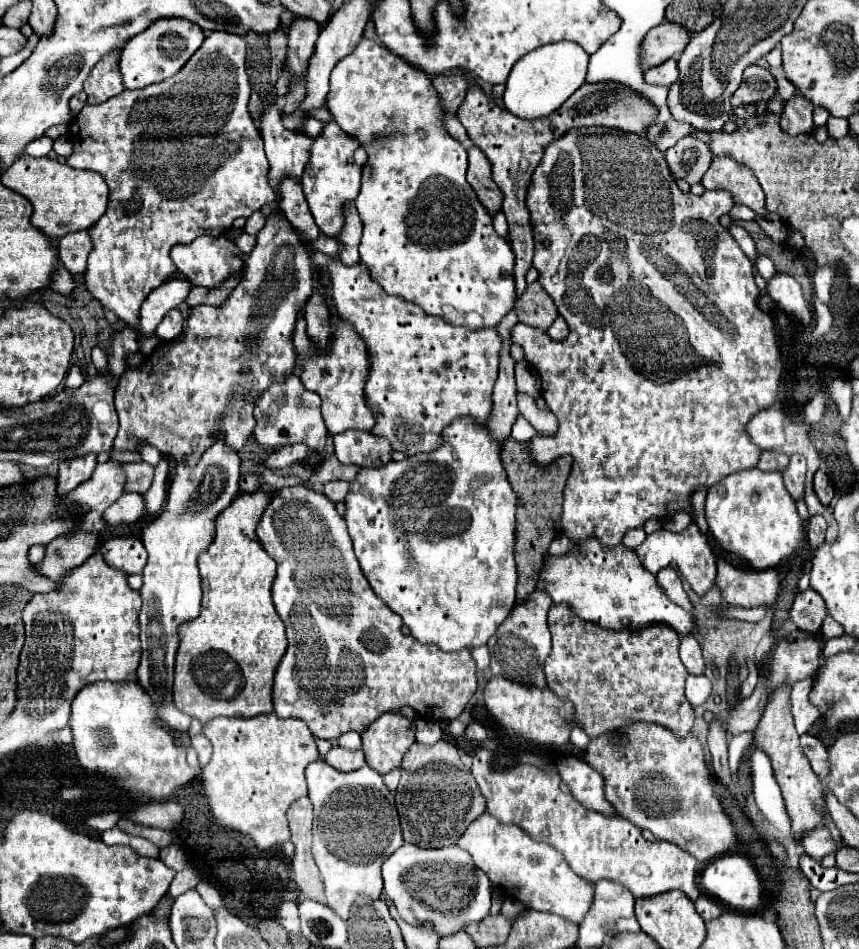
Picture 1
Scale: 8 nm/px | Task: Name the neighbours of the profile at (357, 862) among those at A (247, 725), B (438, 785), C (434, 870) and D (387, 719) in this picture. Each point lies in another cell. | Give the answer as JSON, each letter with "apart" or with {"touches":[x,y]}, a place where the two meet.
{"A":{"touches":[305,777]},"B":{"touches":[398,818]},"C":{"touches":[381,868]},"D":{"touches":[373,769]}}

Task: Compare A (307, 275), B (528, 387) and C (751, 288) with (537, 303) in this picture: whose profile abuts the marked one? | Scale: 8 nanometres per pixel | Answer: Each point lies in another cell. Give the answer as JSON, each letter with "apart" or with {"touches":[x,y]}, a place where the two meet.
{"A":"apart","B":"apart","C":{"touches":[549,296]}}

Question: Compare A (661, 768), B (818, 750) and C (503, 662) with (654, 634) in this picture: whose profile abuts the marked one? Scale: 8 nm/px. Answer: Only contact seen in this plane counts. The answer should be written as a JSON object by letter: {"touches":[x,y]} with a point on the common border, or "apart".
{"A":{"touches":[656,723]},"B":"apart","C":{"touches":[551,647]}}

